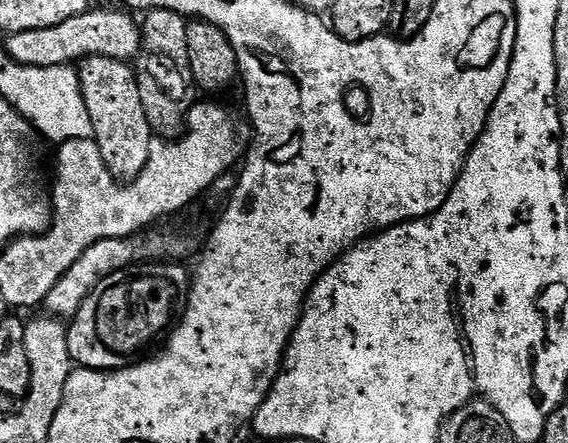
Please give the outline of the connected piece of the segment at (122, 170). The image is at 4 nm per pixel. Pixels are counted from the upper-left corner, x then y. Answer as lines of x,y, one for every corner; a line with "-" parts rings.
87,57
77,66
77,71
84,101
88,107
88,115
92,119
94,128
92,140
100,147
100,155
113,177
123,183
133,181
140,175
140,171
144,171
144,167
148,163
152,140
148,115
144,115
144,102
140,99
140,83
137,72
127,62
104,57

